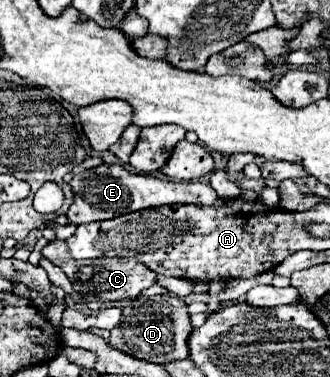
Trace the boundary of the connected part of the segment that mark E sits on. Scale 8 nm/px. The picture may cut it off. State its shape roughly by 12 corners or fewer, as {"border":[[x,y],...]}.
{"border":[[101,164],[71,180],[71,224],[165,204],[213,206],[205,182]]}

